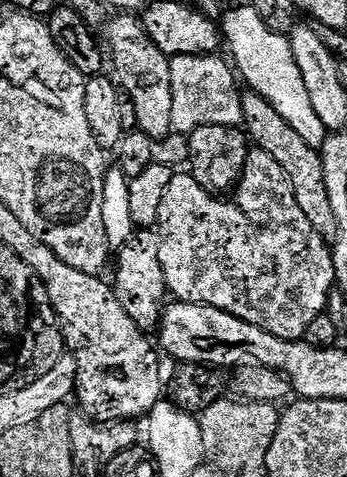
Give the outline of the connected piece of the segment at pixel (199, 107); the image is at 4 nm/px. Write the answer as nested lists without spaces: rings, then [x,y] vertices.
[[[209,54],[176,56],[170,59],[170,67],[172,68],[172,131],[175,135],[189,136],[194,130],[205,126],[241,127],[243,125],[242,94],[240,89],[238,90],[240,82],[235,71],[226,63],[225,57]]]

